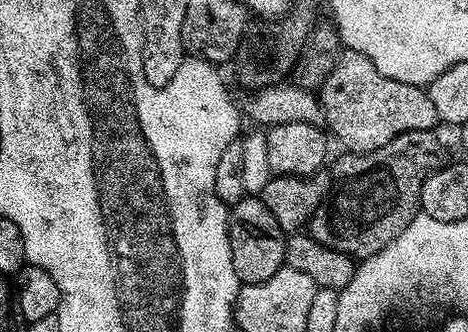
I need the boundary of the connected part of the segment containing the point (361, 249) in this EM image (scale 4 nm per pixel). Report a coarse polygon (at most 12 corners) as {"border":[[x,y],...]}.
{"border":[[435,130],[380,147],[398,187],[362,225],[306,224],[314,241],[356,261],[381,251],[420,211],[426,177],[445,166]]}

